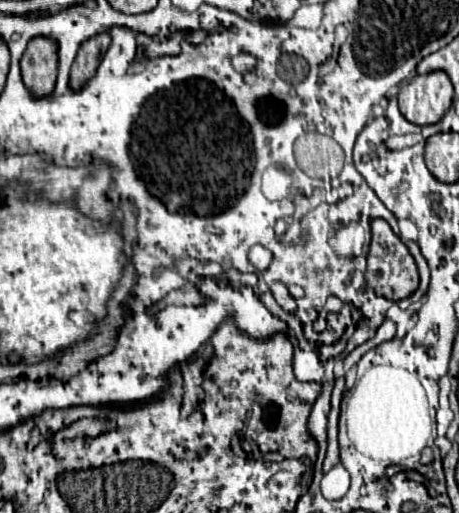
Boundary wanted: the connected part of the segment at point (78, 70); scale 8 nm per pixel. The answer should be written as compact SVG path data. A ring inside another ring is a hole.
M97 33L89 37L89 41L81 43L81 49L77 51L75 63L71 67L71 85L75 89L79 89L83 83L87 83L95 75L103 55L109 49L109 43L111 43L109 33Z

